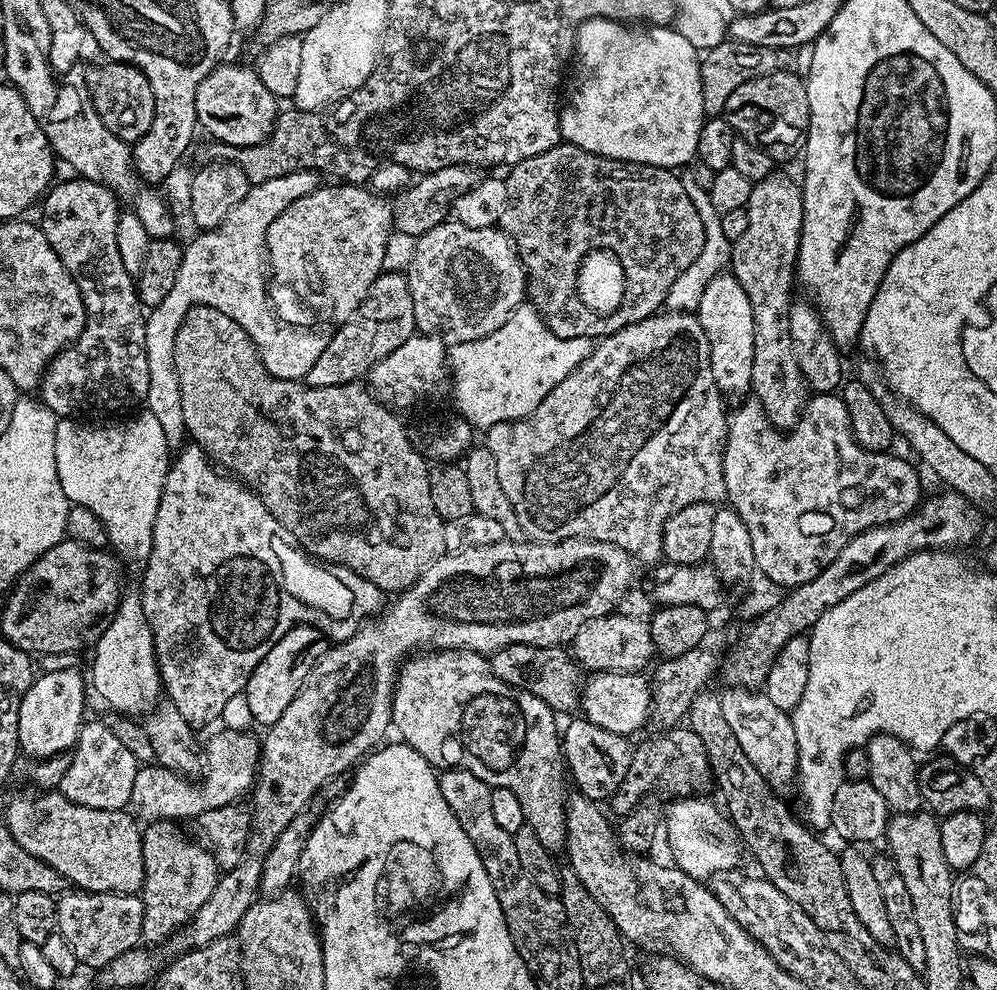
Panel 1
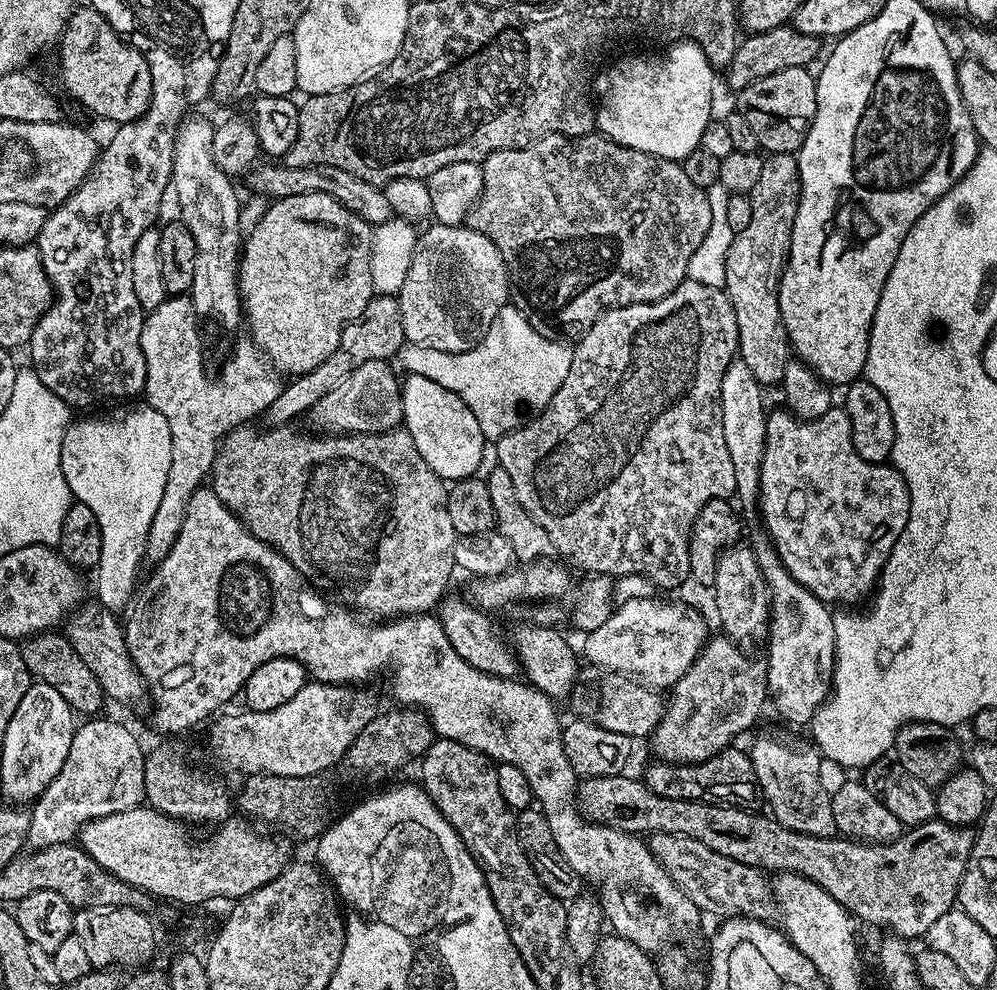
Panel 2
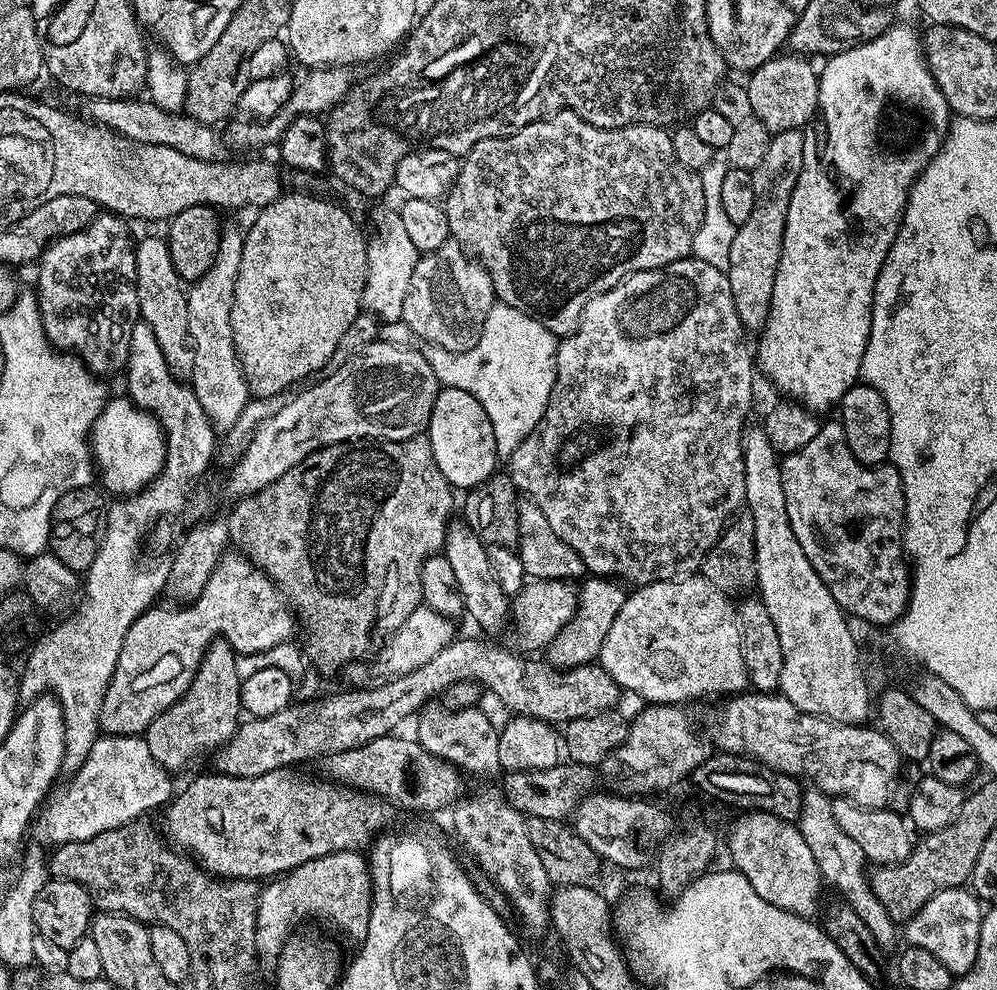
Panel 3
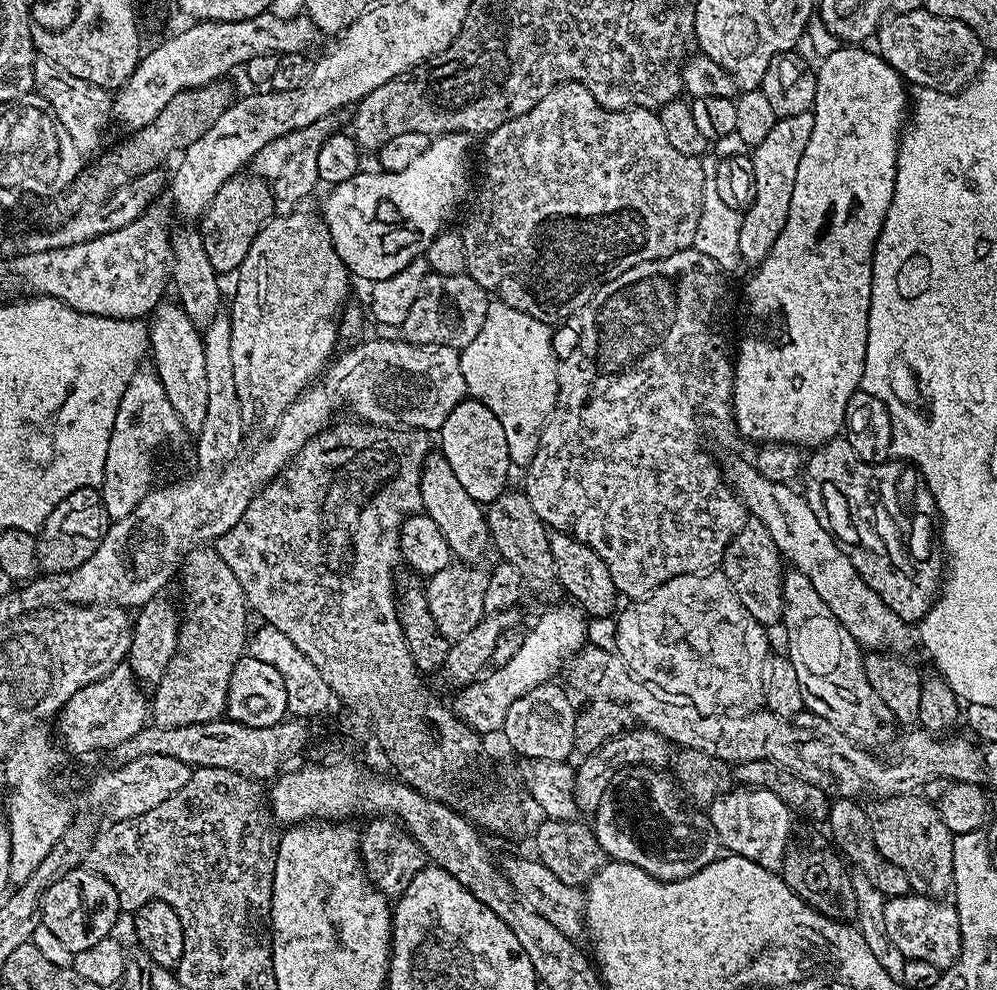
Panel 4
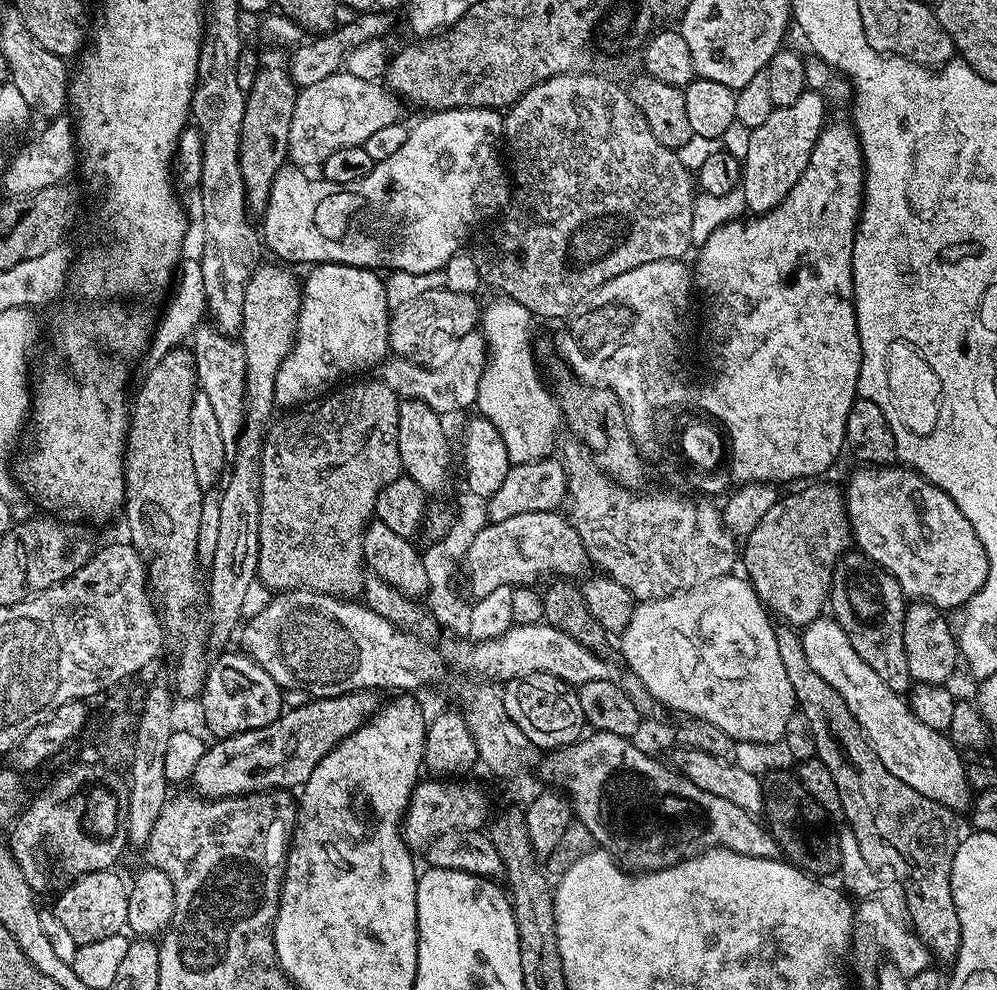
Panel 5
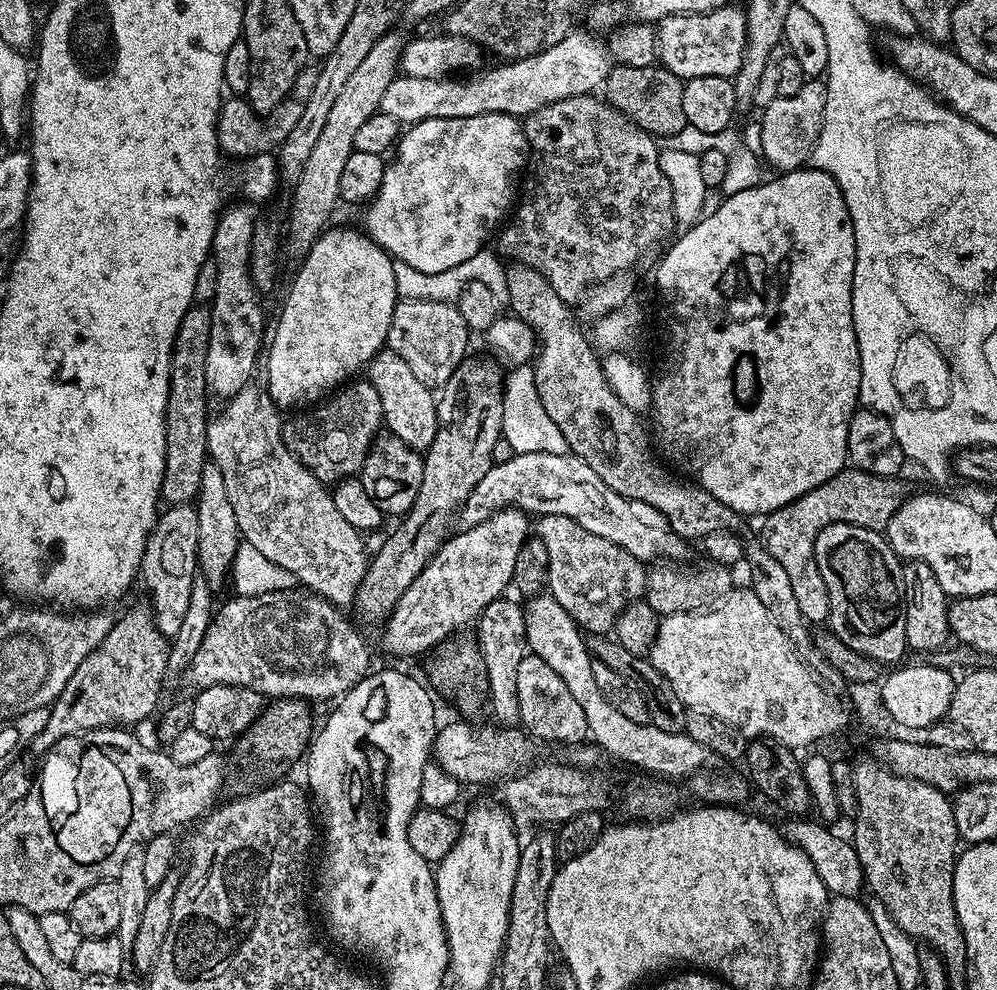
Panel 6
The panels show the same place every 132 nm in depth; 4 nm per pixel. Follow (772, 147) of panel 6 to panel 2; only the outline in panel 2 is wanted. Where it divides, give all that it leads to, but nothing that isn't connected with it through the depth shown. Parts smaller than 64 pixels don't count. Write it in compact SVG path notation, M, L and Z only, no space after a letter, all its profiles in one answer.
M790 152L771 153L750 195L750 226L733 235L723 289L734 306L734 318L738 322L738 359L750 366L750 374L758 378L761 386L776 386L782 374L786 374L790 359L790 345L780 309L780 279L788 262L794 214L798 214L800 205L799 159Z

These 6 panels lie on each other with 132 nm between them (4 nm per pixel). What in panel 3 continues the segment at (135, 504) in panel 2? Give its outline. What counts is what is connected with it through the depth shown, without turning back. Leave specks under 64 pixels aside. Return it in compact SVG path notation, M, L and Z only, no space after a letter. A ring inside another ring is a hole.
M127 398L109 399L98 414L90 433L90 456L94 461L98 480L101 480L112 492L124 492L120 494L135 494L140 489L148 487L152 479L164 469L167 449L168 445L160 421L152 413L136 407ZM132 416L144 423L144 428L148 431L148 444L143 444L140 440L132 444Z

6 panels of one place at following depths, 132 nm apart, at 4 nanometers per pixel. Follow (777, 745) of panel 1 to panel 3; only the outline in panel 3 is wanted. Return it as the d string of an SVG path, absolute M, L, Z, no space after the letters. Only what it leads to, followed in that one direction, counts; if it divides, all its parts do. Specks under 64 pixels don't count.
M812 786L804 792L802 798L802 810L798 827L802 838L806 838L806 846L810 846L810 854L814 854L814 862L818 862L818 870L825 885L833 884L836 887L835 895L844 900L850 906L854 906L854 914L866 922L870 934L880 943L880 947L885 950L891 950L898 940L897 921L890 918L890 914L874 898L872 881L869 873L864 872L866 861L862 854L858 842L850 838L850 834L845 834L842 826L838 826L837 820L834 819L834 810L832 809L832 800L827 792L820 791L819 788Z

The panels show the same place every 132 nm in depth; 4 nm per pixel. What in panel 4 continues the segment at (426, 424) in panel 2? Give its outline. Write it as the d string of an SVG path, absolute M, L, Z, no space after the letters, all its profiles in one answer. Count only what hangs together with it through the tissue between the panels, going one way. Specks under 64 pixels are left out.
M465 398L450 412L449 418L438 430L439 436L439 449L468 495L484 506L497 500L506 490L512 463L502 424L489 408L477 400Z

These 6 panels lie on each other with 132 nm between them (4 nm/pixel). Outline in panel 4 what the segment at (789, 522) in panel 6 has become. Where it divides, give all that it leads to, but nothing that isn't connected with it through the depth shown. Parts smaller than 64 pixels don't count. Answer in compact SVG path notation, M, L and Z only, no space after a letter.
M753 518L745 519L742 530L734 534L730 546L726 546L722 571L730 582L734 594L738 594L738 602L750 610L750 614L760 624L779 625L784 615L784 581L782 579L782 557L770 538L762 522Z

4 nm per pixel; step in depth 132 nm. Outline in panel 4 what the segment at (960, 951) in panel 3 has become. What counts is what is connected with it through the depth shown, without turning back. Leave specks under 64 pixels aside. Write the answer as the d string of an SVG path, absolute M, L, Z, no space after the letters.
M909 894L887 897L884 901L884 909L886 910L886 934L890 934L894 946L902 950L905 961L930 962L943 970L960 957L962 930L955 903L944 898L932 899Z

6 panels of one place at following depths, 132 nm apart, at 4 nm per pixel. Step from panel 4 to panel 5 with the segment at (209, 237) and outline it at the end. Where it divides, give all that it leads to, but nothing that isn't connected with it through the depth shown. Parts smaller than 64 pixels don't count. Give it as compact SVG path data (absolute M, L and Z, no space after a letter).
M265 47L260 52L258 78L254 78L254 86L250 86L244 98L240 131L240 165L248 206L256 214L263 213L267 207L274 178L288 160L290 118L294 118L294 102L298 91L290 78L288 57L289 53L283 47Z

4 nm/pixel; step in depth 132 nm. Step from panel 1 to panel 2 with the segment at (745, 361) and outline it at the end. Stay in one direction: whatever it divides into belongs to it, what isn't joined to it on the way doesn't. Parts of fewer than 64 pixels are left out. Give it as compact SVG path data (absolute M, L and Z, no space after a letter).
M734 359L726 366L726 374L722 374L722 390L720 391L720 413L722 426L726 434L726 450L730 450L730 458L734 462L735 495L740 496L739 507L755 513L760 495L760 467L766 442L766 422L768 412L764 408L765 389L750 374L750 366L740 359Z

